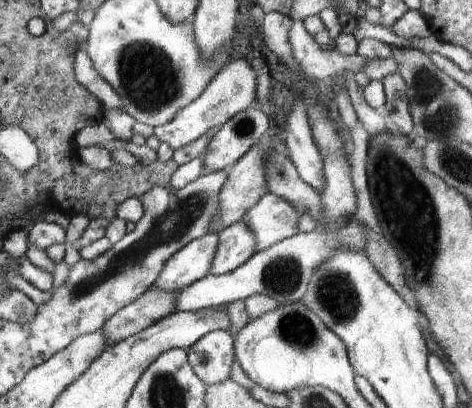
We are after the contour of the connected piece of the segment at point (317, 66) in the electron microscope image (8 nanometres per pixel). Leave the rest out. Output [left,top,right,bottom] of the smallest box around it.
[289,21,368,79]

